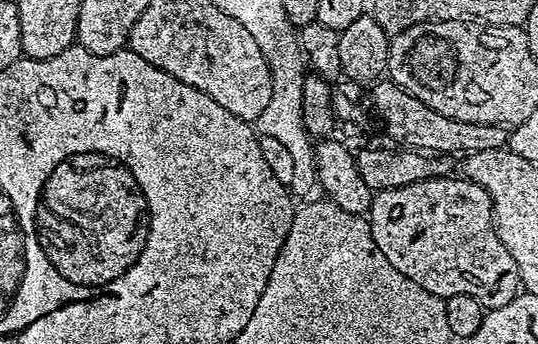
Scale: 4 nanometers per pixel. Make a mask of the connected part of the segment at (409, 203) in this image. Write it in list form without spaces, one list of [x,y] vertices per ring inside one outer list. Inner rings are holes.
[[[454,178],[418,179],[399,187],[381,188],[370,200],[370,232],[389,263],[425,291],[439,297],[466,291],[470,295],[485,297],[490,307],[499,307],[513,299],[519,290],[518,266],[494,225],[494,206],[489,193],[470,179]]]

